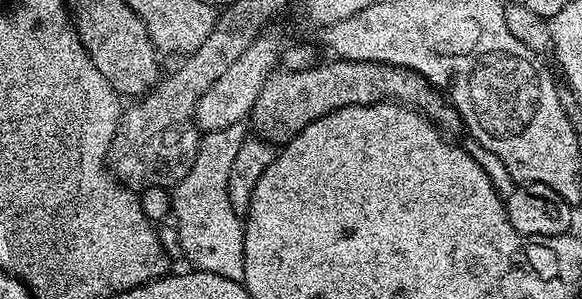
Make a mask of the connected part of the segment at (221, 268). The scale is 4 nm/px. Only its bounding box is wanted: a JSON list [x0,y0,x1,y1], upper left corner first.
[171,123,246,281]

